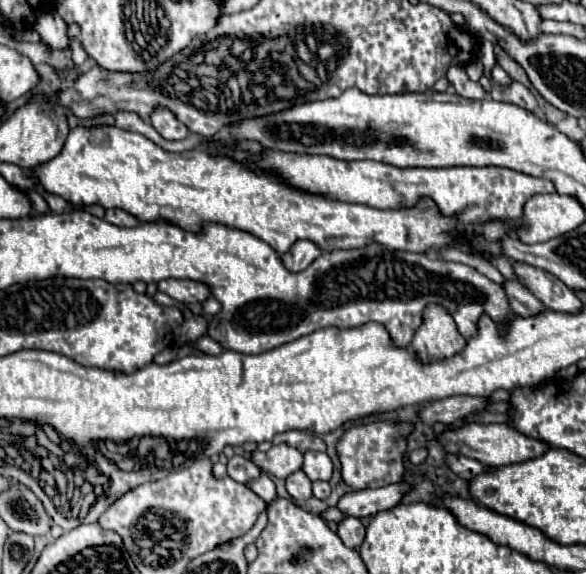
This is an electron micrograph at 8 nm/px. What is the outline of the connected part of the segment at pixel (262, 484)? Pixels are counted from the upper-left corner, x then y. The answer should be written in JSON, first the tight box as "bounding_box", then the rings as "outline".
{"bounding_box":[246,472,276,502],"outline":[[[262,472],[260,478],[248,482],[246,486],[248,486],[254,494],[258,494],[264,502],[270,502],[270,500],[276,496],[276,486],[274,486],[274,482],[270,482],[270,476],[268,476],[266,472]]]}

